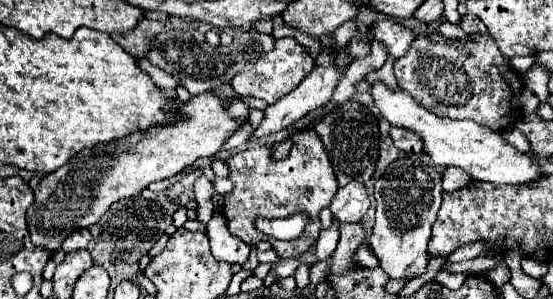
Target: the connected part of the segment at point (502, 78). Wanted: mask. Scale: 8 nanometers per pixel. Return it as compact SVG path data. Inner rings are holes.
M488 34L472 36L472 42L464 42L464 50L448 48L420 36L412 42L404 58L394 60L394 76L400 88L408 90L430 112L444 118L470 118L500 132L520 116L518 96L524 88L522 78L498 52L498 46Z

